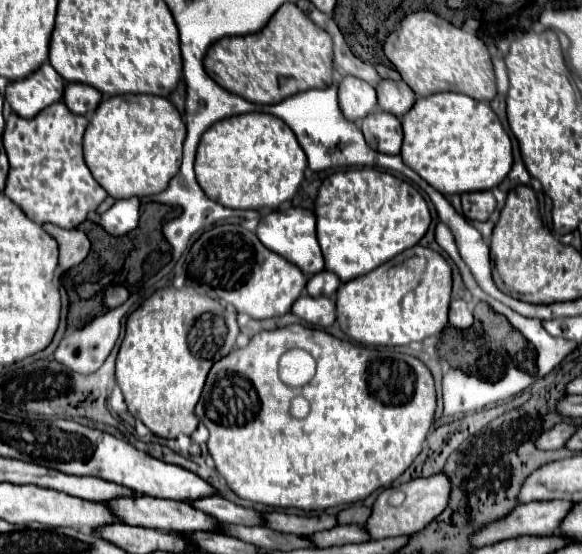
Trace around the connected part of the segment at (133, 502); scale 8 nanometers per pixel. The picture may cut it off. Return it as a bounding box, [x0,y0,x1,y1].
[107,495,217,533]

